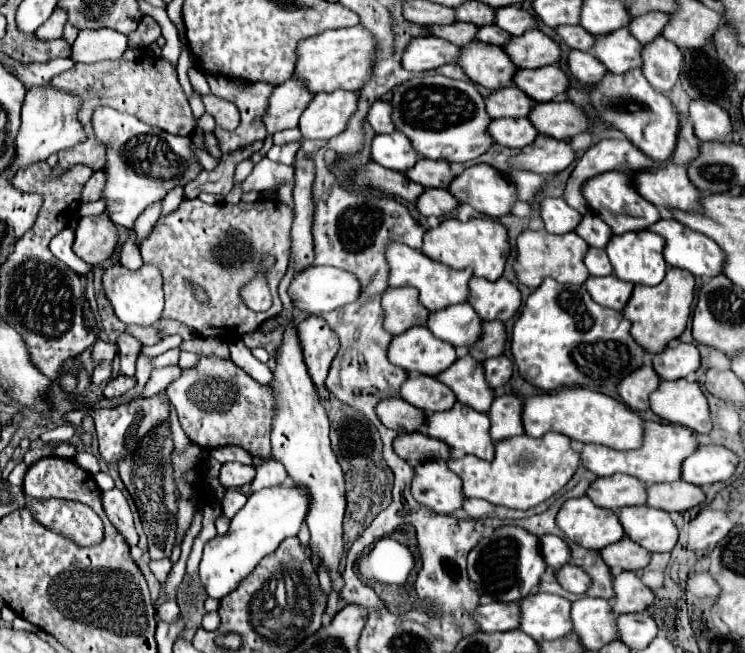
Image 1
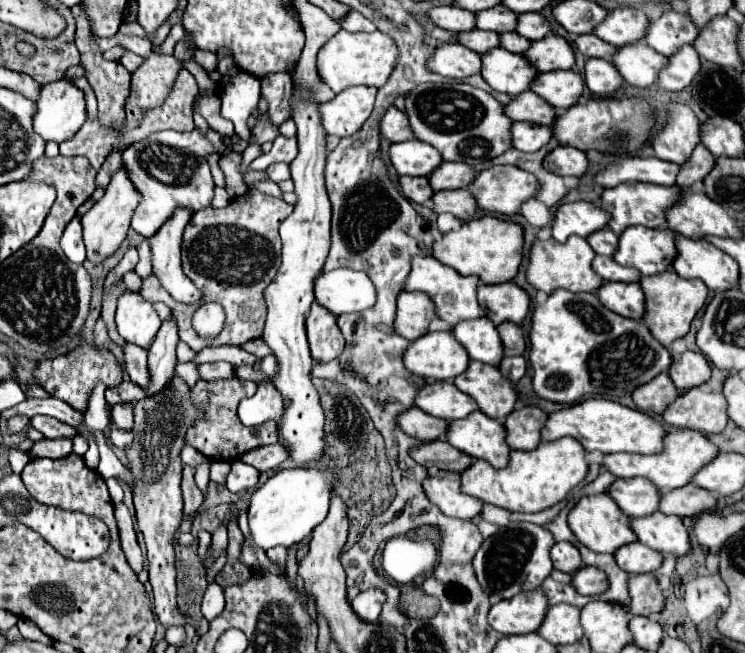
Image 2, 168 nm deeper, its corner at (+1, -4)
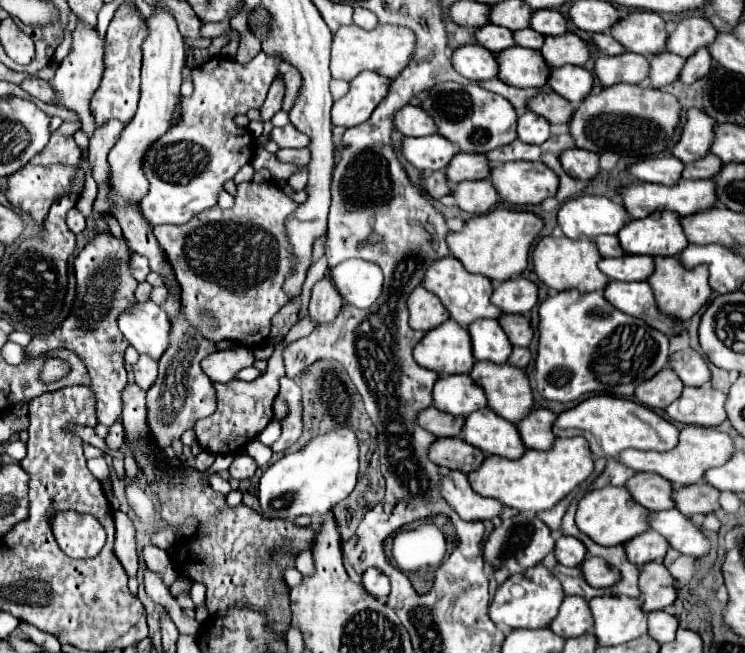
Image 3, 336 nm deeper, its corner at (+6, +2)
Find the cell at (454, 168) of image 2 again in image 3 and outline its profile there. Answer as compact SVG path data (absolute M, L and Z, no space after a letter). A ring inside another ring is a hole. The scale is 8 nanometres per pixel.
M457 154L447 166L447 178L451 184L465 180L485 180L491 176L491 166L485 154Z

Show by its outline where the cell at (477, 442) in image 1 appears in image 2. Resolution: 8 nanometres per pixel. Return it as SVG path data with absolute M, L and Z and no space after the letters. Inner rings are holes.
M476 410L466 418L448 422L446 442L472 458L486 460L494 468L504 468L510 454L504 436L504 426L498 420Z

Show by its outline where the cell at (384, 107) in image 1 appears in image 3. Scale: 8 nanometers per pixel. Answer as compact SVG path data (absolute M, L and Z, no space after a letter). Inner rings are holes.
M405 106L395 114L395 128L403 132L405 136L429 136L437 134L435 122L429 118L427 110L421 110L419 106Z

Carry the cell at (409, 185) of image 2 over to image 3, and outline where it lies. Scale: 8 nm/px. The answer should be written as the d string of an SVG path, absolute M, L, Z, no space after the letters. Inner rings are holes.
M433 172L431 176L427 176L423 186L431 198L443 198L451 194L451 184L443 172Z

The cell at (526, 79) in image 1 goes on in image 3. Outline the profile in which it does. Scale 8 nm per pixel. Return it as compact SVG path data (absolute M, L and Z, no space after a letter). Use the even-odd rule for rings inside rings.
M561 66L555 68L547 80L549 88L569 100L571 104L581 104L593 88L593 76L581 66Z

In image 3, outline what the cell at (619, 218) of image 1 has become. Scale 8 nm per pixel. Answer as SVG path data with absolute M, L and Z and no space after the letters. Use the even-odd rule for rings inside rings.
M681 180L677 186L647 184L647 182L631 184L621 192L621 200L631 218L645 218L655 210L675 210L681 216L697 214L697 210L707 210L709 206L715 206L717 196L713 194L713 180Z

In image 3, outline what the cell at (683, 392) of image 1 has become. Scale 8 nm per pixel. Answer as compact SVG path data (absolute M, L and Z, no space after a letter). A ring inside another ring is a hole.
M707 386L685 388L683 394L667 406L667 416L687 426L719 426L725 414L725 394Z

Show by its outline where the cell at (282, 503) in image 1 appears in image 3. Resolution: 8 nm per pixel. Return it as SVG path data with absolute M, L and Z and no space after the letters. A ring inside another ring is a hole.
M337 428L327 434L315 436L297 452L285 454L281 460L271 464L261 476L259 504L267 518L295 520L301 514L325 514L337 502L345 500L357 480L359 472L359 442L353 430Z

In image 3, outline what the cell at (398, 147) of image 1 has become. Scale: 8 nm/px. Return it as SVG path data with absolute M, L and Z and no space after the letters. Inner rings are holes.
M439 134L403 140L403 156L419 170L443 170L459 152L453 142L447 142Z

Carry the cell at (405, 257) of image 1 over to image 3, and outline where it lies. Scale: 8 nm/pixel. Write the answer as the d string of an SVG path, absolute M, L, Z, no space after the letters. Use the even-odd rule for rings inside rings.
M447 256L447 258L441 258L441 260L433 262L433 266L425 274L423 286L443 302L443 306L449 310L451 318L455 322L461 322L463 328L467 328L469 322L475 322L479 318L499 318L503 314L489 300L491 294L493 294L493 282L489 278L485 278L485 276L467 272L463 268L463 264L453 256Z

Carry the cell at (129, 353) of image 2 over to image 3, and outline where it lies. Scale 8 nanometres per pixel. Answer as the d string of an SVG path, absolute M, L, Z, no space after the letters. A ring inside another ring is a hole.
M141 354L139 362L133 366L133 372L135 372L135 384L141 390L149 390L149 386L153 386L153 382L157 380L157 374L159 374L157 362L145 354Z

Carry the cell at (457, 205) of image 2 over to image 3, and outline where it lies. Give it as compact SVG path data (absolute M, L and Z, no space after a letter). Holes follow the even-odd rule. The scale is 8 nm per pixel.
M491 180L461 182L453 188L455 206L469 214L485 214L499 204L499 194Z

